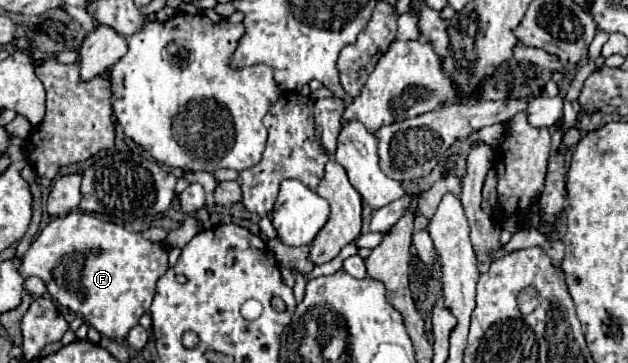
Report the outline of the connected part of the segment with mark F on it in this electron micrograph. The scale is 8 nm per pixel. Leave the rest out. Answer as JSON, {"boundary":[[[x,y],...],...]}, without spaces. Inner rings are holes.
{"boundary":[[[72,211],[52,219],[42,229],[42,233],[32,241],[28,251],[18,261],[16,269],[24,277],[40,277],[54,301],[74,313],[80,313],[98,333],[124,341],[128,331],[138,323],[140,315],[150,311],[156,281],[168,271],[168,249],[164,243],[152,243],[144,239],[142,233],[130,233],[120,225],[104,223],[82,211]]]}

